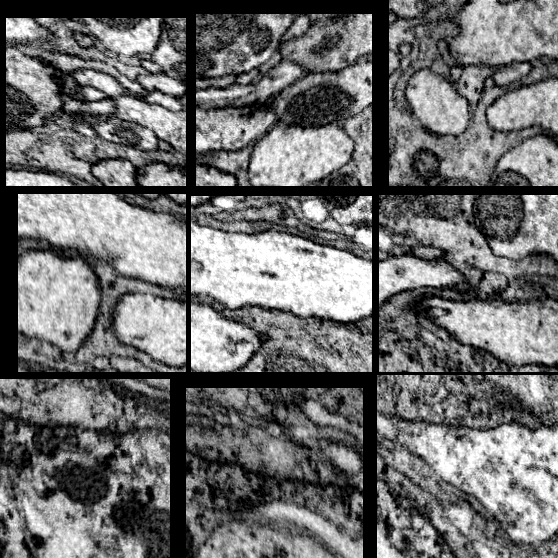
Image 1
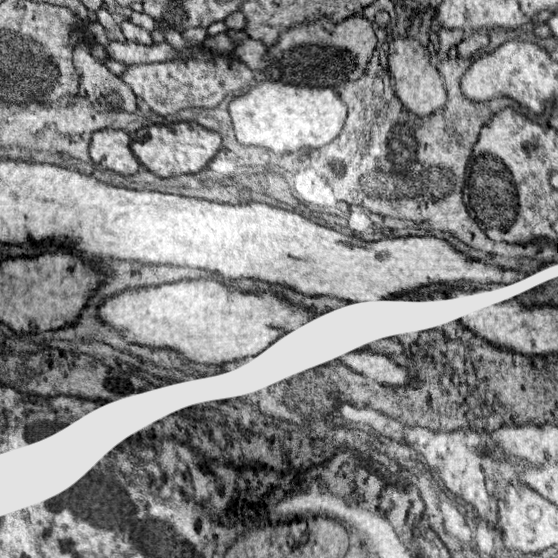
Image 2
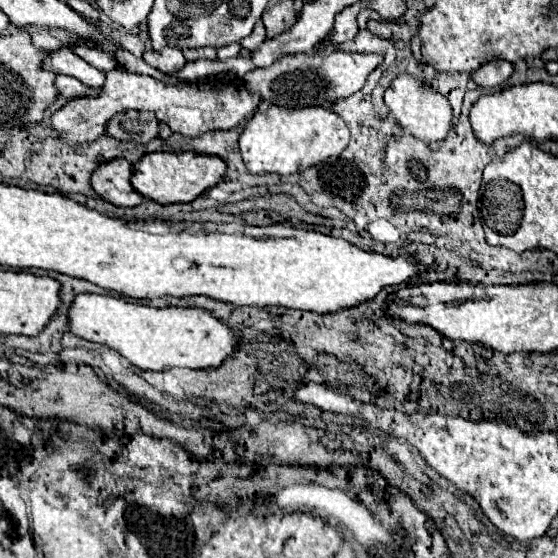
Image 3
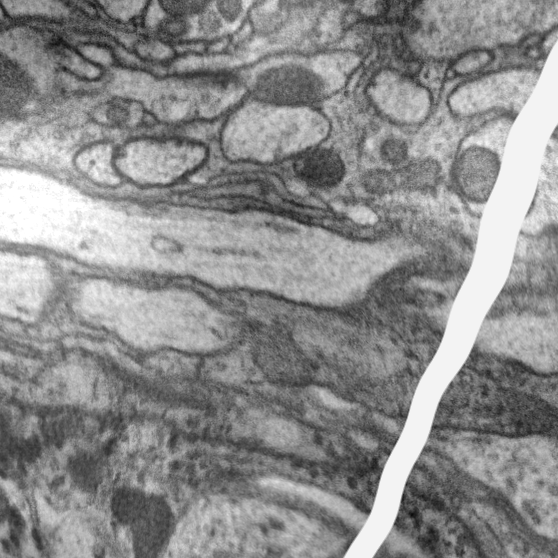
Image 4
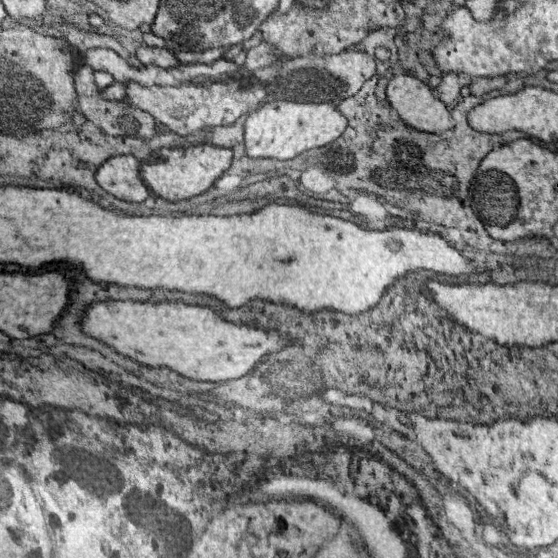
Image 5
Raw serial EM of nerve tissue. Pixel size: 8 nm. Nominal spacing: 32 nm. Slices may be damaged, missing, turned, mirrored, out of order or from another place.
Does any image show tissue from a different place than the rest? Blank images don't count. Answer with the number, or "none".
none

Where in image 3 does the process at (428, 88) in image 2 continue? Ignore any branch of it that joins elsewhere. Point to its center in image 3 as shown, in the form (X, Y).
(417, 107)

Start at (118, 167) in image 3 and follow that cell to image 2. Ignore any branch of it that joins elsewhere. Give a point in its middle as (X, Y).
(111, 147)

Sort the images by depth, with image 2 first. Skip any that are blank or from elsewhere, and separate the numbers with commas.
2, 5, 1, 4, 3

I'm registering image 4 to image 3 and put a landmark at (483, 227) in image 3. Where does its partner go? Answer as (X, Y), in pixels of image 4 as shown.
(460, 195)

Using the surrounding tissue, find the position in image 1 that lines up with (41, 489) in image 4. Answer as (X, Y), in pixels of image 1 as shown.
(31, 499)

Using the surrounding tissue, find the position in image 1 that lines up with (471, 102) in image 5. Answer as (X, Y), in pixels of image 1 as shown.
(493, 94)

